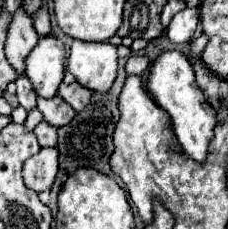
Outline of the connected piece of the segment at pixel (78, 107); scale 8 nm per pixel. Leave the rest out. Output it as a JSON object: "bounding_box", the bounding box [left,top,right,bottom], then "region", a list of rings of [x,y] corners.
{"bounding_box":[58,83,92,113],"region":[[[70,83],[70,85],[60,85],[60,89],[58,89],[58,95],[76,111],[76,113],[80,113],[88,103],[90,103],[90,97],[92,97],[92,93],[88,91],[88,89],[84,89],[82,85],[78,85],[78,83]]]}

